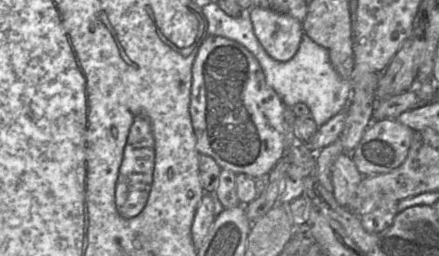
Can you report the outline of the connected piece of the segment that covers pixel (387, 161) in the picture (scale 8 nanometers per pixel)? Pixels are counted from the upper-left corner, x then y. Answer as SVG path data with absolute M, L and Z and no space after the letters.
M396 119L373 121L352 152L352 159L363 176L387 173L407 158L413 132Z

